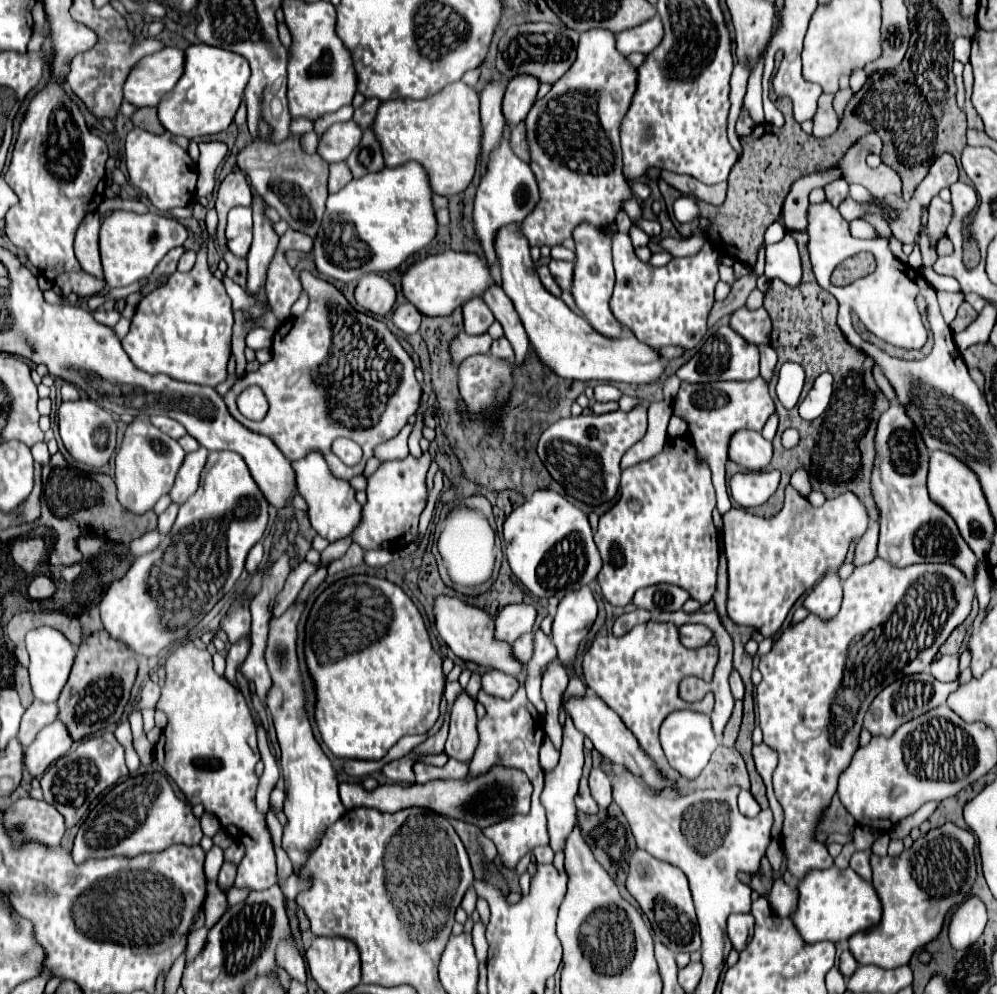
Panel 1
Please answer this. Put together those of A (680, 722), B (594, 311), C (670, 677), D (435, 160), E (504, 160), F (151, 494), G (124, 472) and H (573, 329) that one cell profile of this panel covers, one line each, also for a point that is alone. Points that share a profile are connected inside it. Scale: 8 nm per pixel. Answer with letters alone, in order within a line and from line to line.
A
B
C
D
E
F G
H

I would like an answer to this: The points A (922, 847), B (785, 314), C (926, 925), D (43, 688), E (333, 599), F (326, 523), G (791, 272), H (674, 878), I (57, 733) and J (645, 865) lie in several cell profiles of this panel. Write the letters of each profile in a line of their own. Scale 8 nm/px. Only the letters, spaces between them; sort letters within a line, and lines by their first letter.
A C
B
D
E
F
G
H J
I

